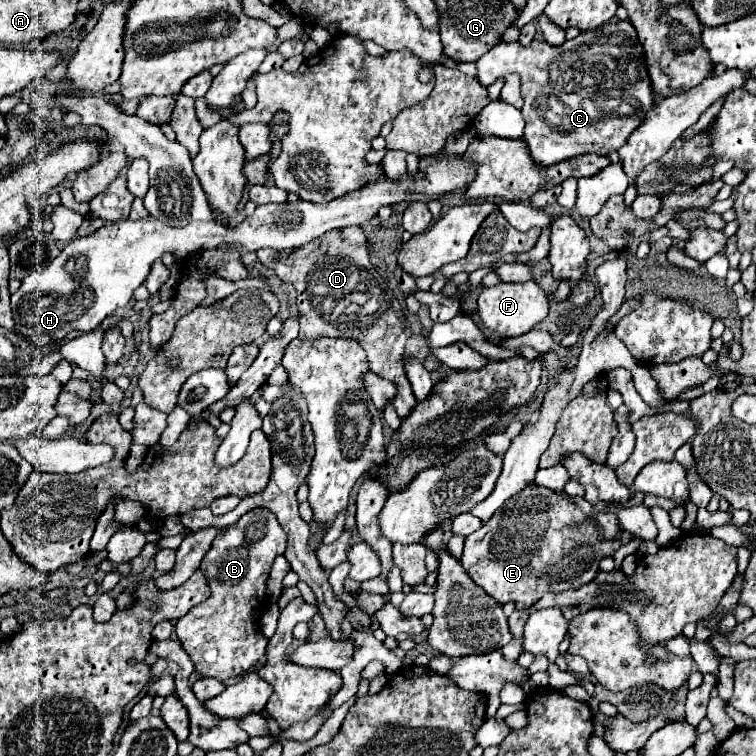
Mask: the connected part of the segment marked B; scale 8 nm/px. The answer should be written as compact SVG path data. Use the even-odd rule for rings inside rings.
M254 508L250 512L246 512L236 524L224 528L212 542L212 548L206 552L206 556L202 558L200 570L208 580L208 586L212 590L210 598L202 604L198 604L196 608L192 608L186 616L182 616L176 622L176 636L182 644L182 648L186 650L186 654L190 656L196 672L204 678L216 678L220 682L232 678L232 676L240 676L246 674L250 670L256 668L258 660L264 656L268 640L266 636L260 632L260 616L264 610L264 604L268 604L268 594L266 594L266 582L268 582L268 574L272 568L272 562L276 556L284 554L286 550L286 536L284 536L284 528L280 528L276 516L272 516L272 512L268 508Z

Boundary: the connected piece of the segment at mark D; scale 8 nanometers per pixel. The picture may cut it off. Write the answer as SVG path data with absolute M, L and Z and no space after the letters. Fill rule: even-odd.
M344 228L332 230L312 244L292 250L288 256L280 256L278 250L258 250L258 260L274 270L280 280L296 288L296 306L300 312L300 338L336 336L352 338L366 350L370 370L386 380L400 384L400 396L392 402L398 416L404 420L416 406L416 396L404 372L404 342L410 338L408 322L404 320L394 296L388 296L388 284L370 264L364 230Z

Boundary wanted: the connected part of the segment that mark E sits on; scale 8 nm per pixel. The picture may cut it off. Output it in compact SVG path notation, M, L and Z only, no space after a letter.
M542 486L524 488L500 510L504 512L496 512L488 524L466 538L464 556L460 562L474 584L486 590L486 594L490 594L498 604L512 600L516 602L518 610L530 608L548 592L564 592L592 582L598 574L598 562L604 556L612 556L622 544L628 544L634 538L634 534L620 530L612 540L606 540L602 528L592 516L584 514L570 498Z

